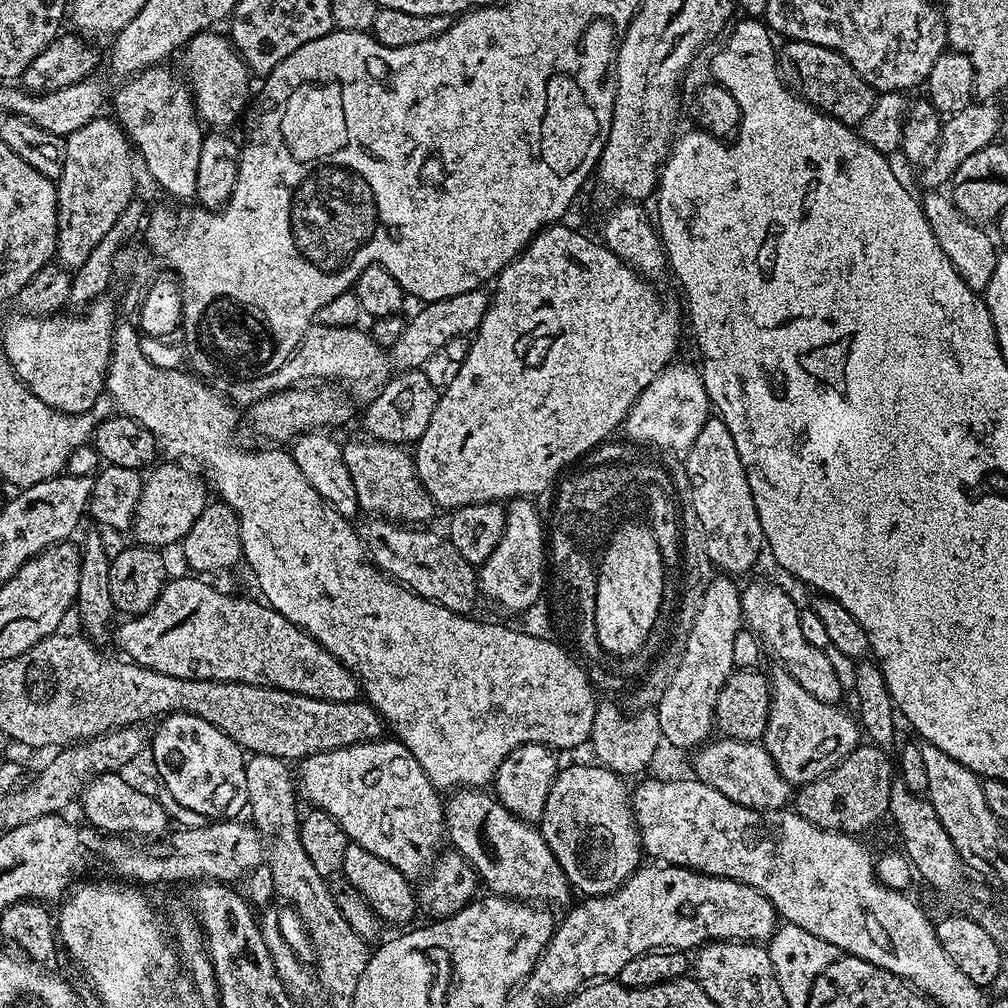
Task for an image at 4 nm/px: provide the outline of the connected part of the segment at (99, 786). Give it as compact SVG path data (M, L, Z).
M120 772L96 776L78 797L84 816L91 827L105 834L119 834L125 838L159 838L169 831L170 821L162 802L155 795L143 792L123 780Z

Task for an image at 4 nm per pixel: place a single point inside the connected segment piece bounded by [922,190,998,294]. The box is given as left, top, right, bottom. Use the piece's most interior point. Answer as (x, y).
(972, 250)

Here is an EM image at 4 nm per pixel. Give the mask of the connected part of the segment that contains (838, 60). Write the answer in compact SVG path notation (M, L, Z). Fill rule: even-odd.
M788 40L785 45L778 52L780 79L800 99L849 126L860 125L870 114L870 110L874 110L878 95L876 89L869 86L866 78L862 78L862 74L858 74L854 66L850 66L845 56L814 42Z

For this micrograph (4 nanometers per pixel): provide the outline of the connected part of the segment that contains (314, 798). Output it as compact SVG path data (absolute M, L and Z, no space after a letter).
M395 738L371 740L365 744L307 756L298 764L298 792L303 799L305 796L312 803L309 805L336 819L351 843L370 850L370 854L378 854L378 858L390 862L390 866L397 868L403 876L423 877L436 863L436 857L442 848L440 843L445 843L445 801L441 793L428 781L422 766L418 766L414 754L410 754L410 750L406 750L406 746Z

